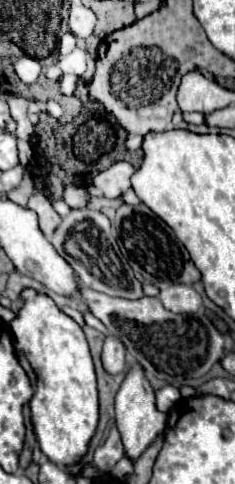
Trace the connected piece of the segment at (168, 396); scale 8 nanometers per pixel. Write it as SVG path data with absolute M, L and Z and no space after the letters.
M166 385L166 387L162 387L160 391L156 391L156 405L158 405L158 409L162 411L162 413L168 413L178 401L180 401L180 391L176 389L176 387L172 387L172 385Z

